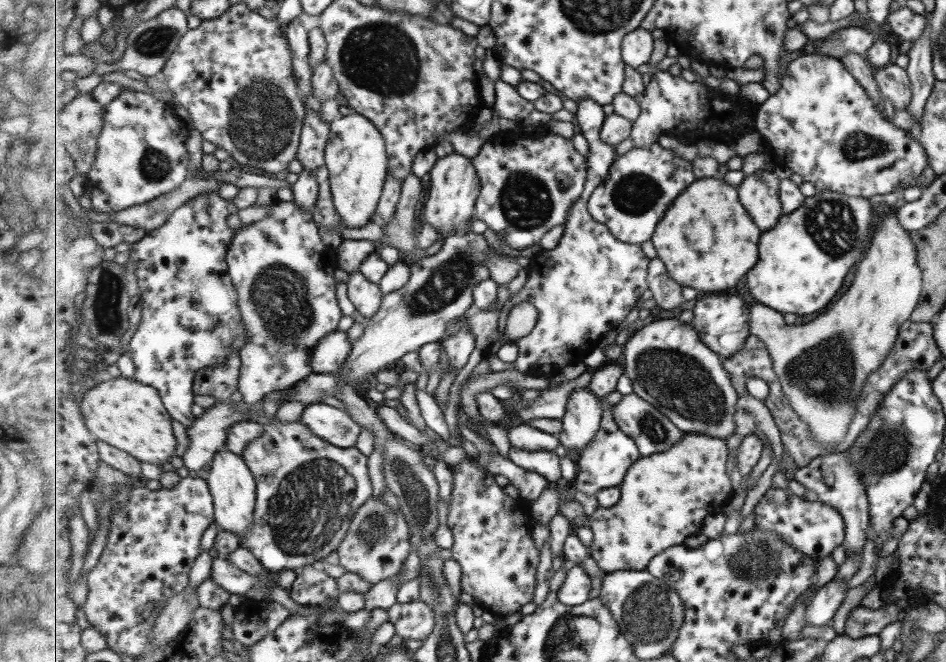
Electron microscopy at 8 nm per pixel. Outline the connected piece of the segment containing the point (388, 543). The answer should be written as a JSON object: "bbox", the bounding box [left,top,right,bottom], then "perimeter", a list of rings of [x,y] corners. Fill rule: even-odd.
{"bbox":[335,497,413,586],"perimeter":[[[373,497],[356,512],[348,536],[335,550],[339,556],[338,565],[362,576],[367,586],[387,579],[402,581],[402,568],[410,562],[408,556],[413,552],[411,536],[413,531],[402,511],[393,511],[380,497]]]}

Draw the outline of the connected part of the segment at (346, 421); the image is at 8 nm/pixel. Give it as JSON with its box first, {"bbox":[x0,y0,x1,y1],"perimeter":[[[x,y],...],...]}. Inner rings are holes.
{"bbox":[301,404,361,448],"perimeter":[[[311,404],[305,409],[301,421],[307,424],[316,436],[328,440],[338,448],[355,447],[357,440],[359,440],[359,434],[361,434],[361,426],[348,413],[335,408],[335,406],[329,406],[329,404]]]}

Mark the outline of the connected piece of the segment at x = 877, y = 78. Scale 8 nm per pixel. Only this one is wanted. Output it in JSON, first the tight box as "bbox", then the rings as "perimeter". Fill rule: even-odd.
{"bbox":[874,62,910,110],"perimeter":[[[892,62],[874,71],[874,81],[883,100],[889,100],[896,110],[907,108],[910,101],[910,82],[905,69]]]}

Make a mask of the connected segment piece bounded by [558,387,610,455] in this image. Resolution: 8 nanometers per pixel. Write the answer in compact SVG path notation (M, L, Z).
M590 387L577 389L577 392L573 392L571 398L569 398L567 414L565 414L565 418L562 419L563 433L558 435L564 448L569 450L569 452L580 455L595 438L597 432L599 432L603 414L609 407L610 405L605 403L604 400L595 396L595 392L591 392Z

